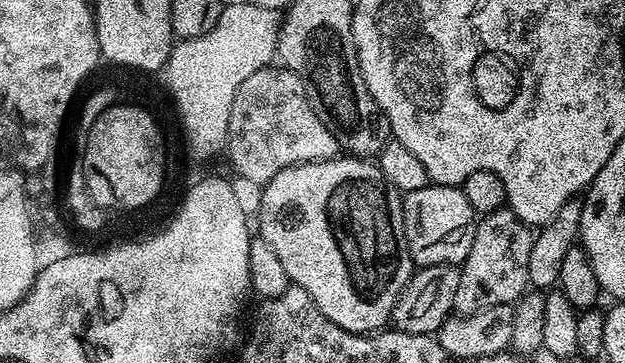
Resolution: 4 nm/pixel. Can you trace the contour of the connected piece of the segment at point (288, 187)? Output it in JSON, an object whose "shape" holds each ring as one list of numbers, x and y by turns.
{"shape":[[340,154,334,156,332,160,314,160,304,164,294,164,278,172,268,184,262,185,260,192,263,193,259,196,258,239,269,242,269,247,276,252,285,274,289,274,292,285,305,290,305,294,309,294,309,298,313,298,317,310,321,310,321,314,325,314,325,318,329,318,329,322,341,326,341,330,360,334,374,334,386,329,391,324,391,315,395,309,397,298,402,294,406,284,411,281,413,265,407,249,405,230,403,229,403,196,387,181,385,174,381,174,378,163,367,158]]}

